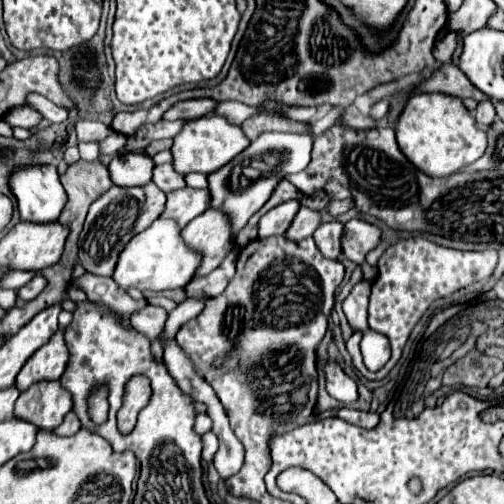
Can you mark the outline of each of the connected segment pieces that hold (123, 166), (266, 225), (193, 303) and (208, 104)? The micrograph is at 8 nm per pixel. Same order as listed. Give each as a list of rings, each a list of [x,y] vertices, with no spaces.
[[[124,154],[110,162],[112,182],[118,186],[144,186],[152,180],[154,160],[148,154]]]
[[[290,200],[290,202],[284,202],[284,204],[272,208],[270,212],[266,212],[260,218],[260,224],[258,224],[260,236],[268,238],[268,236],[282,236],[282,234],[286,234],[286,230],[290,228],[298,208],[300,208],[300,202],[298,200]]]
[[[184,300],[184,302],[180,302],[180,304],[170,312],[162,338],[164,338],[164,340],[166,340],[166,338],[174,338],[176,332],[178,332],[178,326],[180,326],[182,322],[188,322],[194,314],[198,314],[200,308],[204,306],[204,302],[206,302],[206,300],[200,300],[200,302],[198,302],[198,300]]]
[[[194,98],[194,100],[182,100],[174,104],[170,110],[164,112],[164,120],[194,120],[200,116],[210,114],[216,108],[216,100],[212,98]]]

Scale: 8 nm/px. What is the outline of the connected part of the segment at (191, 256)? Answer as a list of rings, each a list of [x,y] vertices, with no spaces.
[[[158,218],[126,244],[112,278],[124,290],[134,286],[138,290],[160,292],[168,288],[184,288],[194,278],[200,264],[202,264],[202,254],[198,250],[192,250],[182,240],[176,222],[170,218]]]

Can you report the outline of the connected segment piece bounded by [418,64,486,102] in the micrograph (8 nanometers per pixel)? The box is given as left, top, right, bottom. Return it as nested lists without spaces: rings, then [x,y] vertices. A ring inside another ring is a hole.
[[[442,64],[420,86],[418,92],[442,92],[458,98],[474,98],[478,102],[486,100],[486,96],[472,86],[472,82],[464,76],[464,72],[456,64]]]

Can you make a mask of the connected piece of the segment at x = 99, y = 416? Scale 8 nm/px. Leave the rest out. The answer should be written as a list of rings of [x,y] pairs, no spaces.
[[[102,386],[100,390],[94,392],[94,396],[88,399],[88,412],[96,424],[102,424],[108,418],[109,404],[106,400],[106,388]]]

